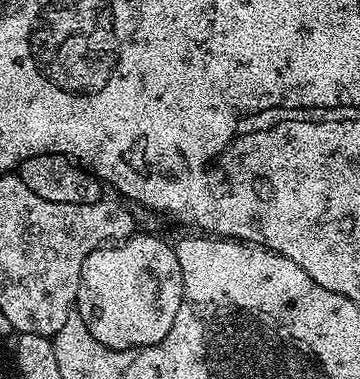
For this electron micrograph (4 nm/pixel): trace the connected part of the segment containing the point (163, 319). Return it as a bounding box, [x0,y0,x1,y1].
[75,234,184,352]

